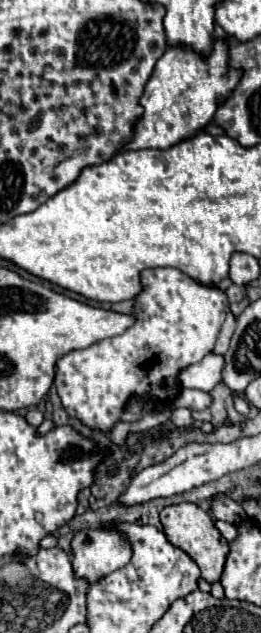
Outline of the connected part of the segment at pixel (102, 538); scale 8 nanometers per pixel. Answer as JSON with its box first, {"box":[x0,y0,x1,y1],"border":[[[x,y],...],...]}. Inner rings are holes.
{"box":[72,529,132,583],"border":[[[82,529],[72,539],[72,569],[74,577],[96,583],[108,573],[122,569],[130,557],[132,547],[126,537],[116,531]]]}

